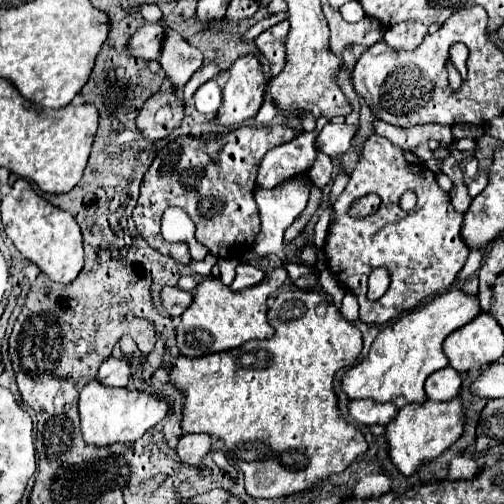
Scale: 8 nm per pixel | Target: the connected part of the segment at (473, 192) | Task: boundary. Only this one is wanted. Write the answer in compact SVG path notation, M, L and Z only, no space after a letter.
M477 173L477 177L467 185L467 189L469 189L469 195L471 197L477 197L483 189L485 189L485 185L487 185L487 175L485 173Z

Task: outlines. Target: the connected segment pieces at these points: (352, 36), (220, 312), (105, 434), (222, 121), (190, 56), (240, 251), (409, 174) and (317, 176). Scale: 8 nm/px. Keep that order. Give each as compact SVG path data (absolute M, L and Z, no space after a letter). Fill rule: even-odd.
M328 2L322 4L322 9L331 27L329 49L339 57L339 67L343 67L343 49L349 43L361 43L369 47L383 38L385 27L373 23L369 17L363 17L359 23L347 23L339 11L333 11Z
M279 267L273 275L265 277L259 285L247 287L243 291L231 291L219 279L205 277L193 293L191 307L183 313L177 327L177 347L181 355L201 357L225 349L235 349L249 339L267 339L273 335L267 323L267 297L287 279L287 269Z
M89 381L79 395L81 433L85 443L95 447L109 447L113 443L135 443L139 437L143 437L145 431L157 425L167 415L167 411L167 403L159 397L153 397L145 391L105 387L97 381Z
M253 55L237 59L229 69L229 81L223 87L223 101L215 115L217 123L223 127L237 127L237 125L243 125L249 117L255 117L259 107L263 105L265 87L267 87L267 81L265 81L265 73L259 61Z
M163 25L163 33L163 47L157 61L165 71L165 77L171 81L171 87L183 89L191 75L203 65L203 53L189 45L173 27Z
M239 127L215 139L177 137L163 147L151 163L141 183L141 195L133 211L133 221L141 237L155 251L187 265L191 260L187 243L169 243L161 237L161 215L167 207L177 205L189 213L197 231L195 237L211 255L219 259L239 259L249 253L259 231L259 209L253 199L255 177L265 153L293 139L293 129L273 127Z
M371 135L361 145L347 191L341 193L333 213L335 221L329 225L323 247L327 269L347 291L357 295L363 323L385 325L415 309L427 297L447 291L467 261L469 249L459 237L463 215L451 207L449 195L441 191L435 181L435 173L425 165L413 163L411 167L405 155L381 135ZM407 189L417 193L417 205L409 213L399 209L399 197ZM367 193L381 195L381 209L369 215L369 225L357 225L357 221L347 215L347 209L355 199ZM375 267L389 271L391 285L381 299L371 301L367 299L367 279Z
M315 150L316 158L308 174L315 186L323 187L332 180L334 164L327 155Z

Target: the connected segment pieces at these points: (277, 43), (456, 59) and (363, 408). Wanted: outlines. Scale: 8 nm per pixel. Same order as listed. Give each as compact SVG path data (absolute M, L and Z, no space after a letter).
M285 19L283 23L273 25L271 29L267 29L265 33L261 33L255 39L255 47L269 61L269 69L273 75L277 75L285 63L285 39L287 39L287 35L289 35L289 21Z
M458 43L458 50L450 50L450 58L453 65L459 71L461 77L467 77L467 59L469 57L468 48L463 43Z
M351 401L349 403L349 415L365 425L385 425L393 415L397 415L395 407L389 407L387 403L373 403L373 401Z

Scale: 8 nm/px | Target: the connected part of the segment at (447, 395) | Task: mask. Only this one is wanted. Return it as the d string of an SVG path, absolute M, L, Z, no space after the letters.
M453 367L439 369L433 373L425 383L425 393L431 397L431 401L451 401L459 395L461 389L461 377Z

